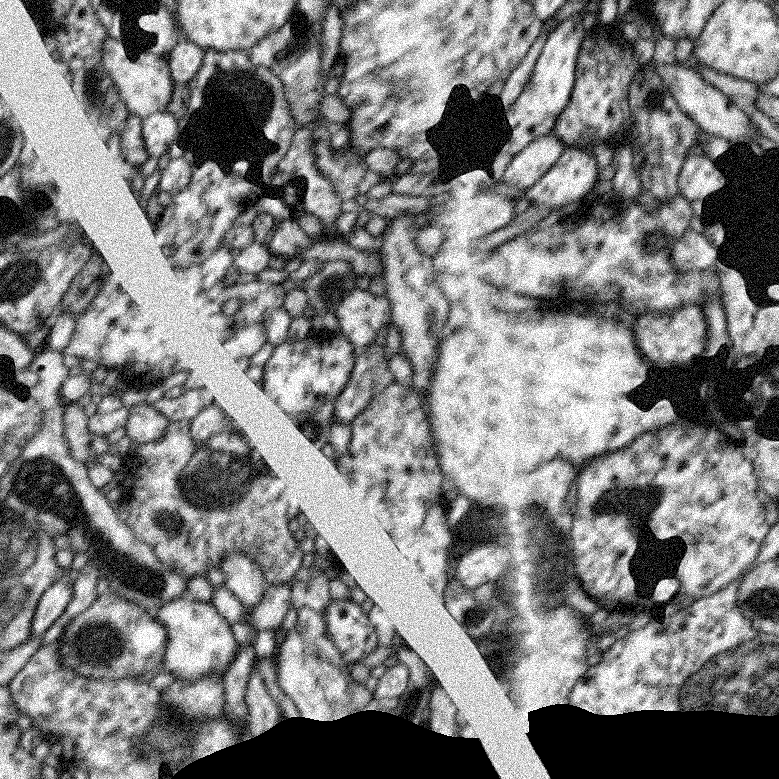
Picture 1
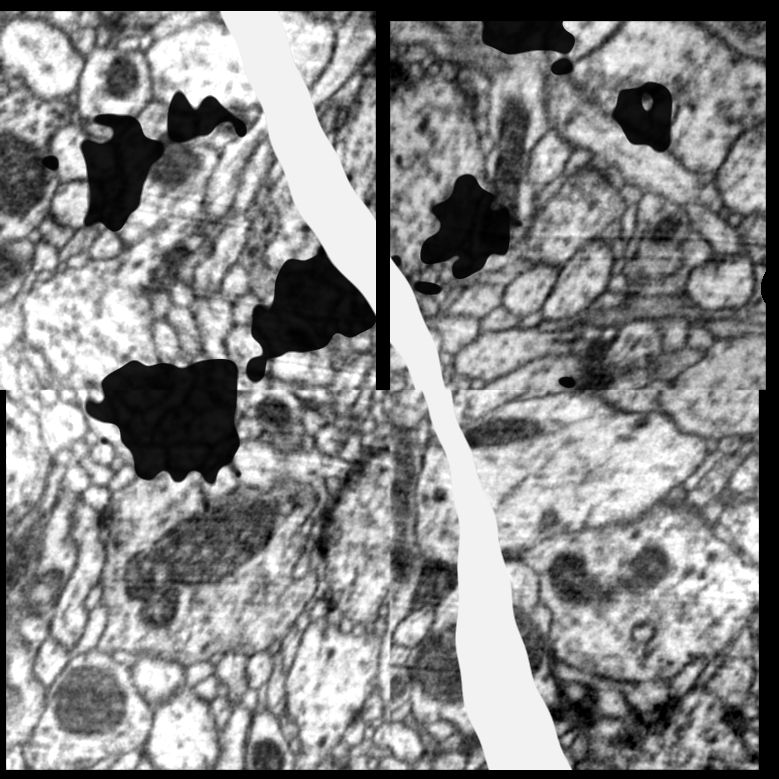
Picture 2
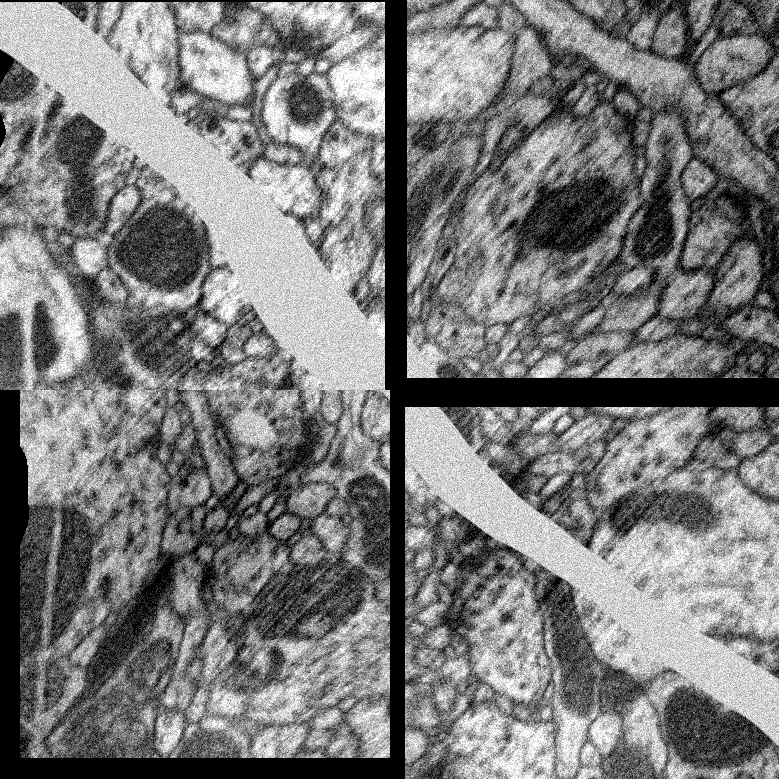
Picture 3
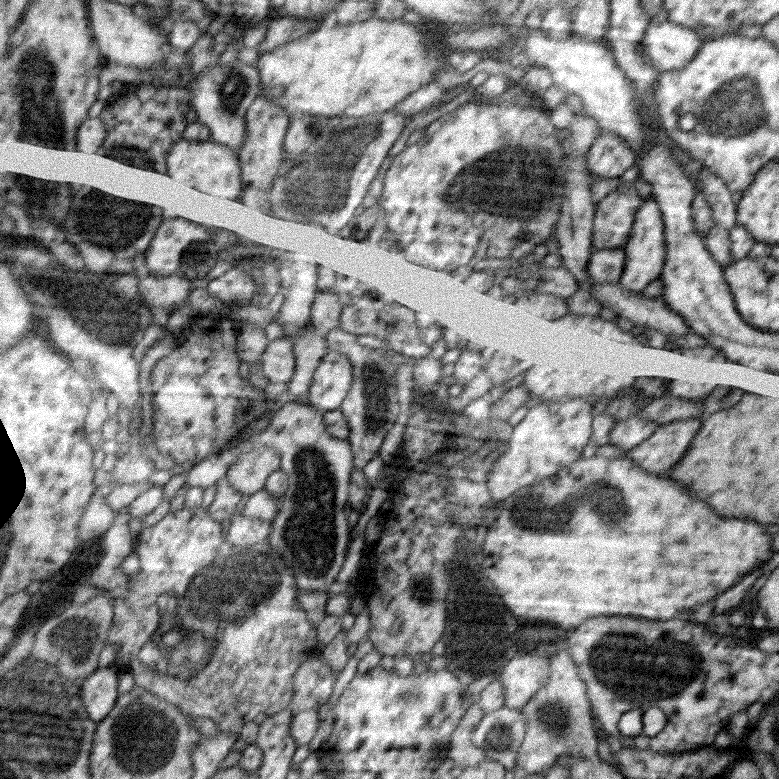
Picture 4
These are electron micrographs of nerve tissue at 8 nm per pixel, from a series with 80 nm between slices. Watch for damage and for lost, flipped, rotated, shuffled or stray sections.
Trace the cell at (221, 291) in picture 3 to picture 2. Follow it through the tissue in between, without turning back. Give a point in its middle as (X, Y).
(80, 203)

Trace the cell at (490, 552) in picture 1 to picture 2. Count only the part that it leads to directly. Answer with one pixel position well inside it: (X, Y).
(414, 629)

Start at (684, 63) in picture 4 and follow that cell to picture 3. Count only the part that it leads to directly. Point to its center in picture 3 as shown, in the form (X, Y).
(729, 62)

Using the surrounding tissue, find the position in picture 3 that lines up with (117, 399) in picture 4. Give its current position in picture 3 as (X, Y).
(187, 418)

